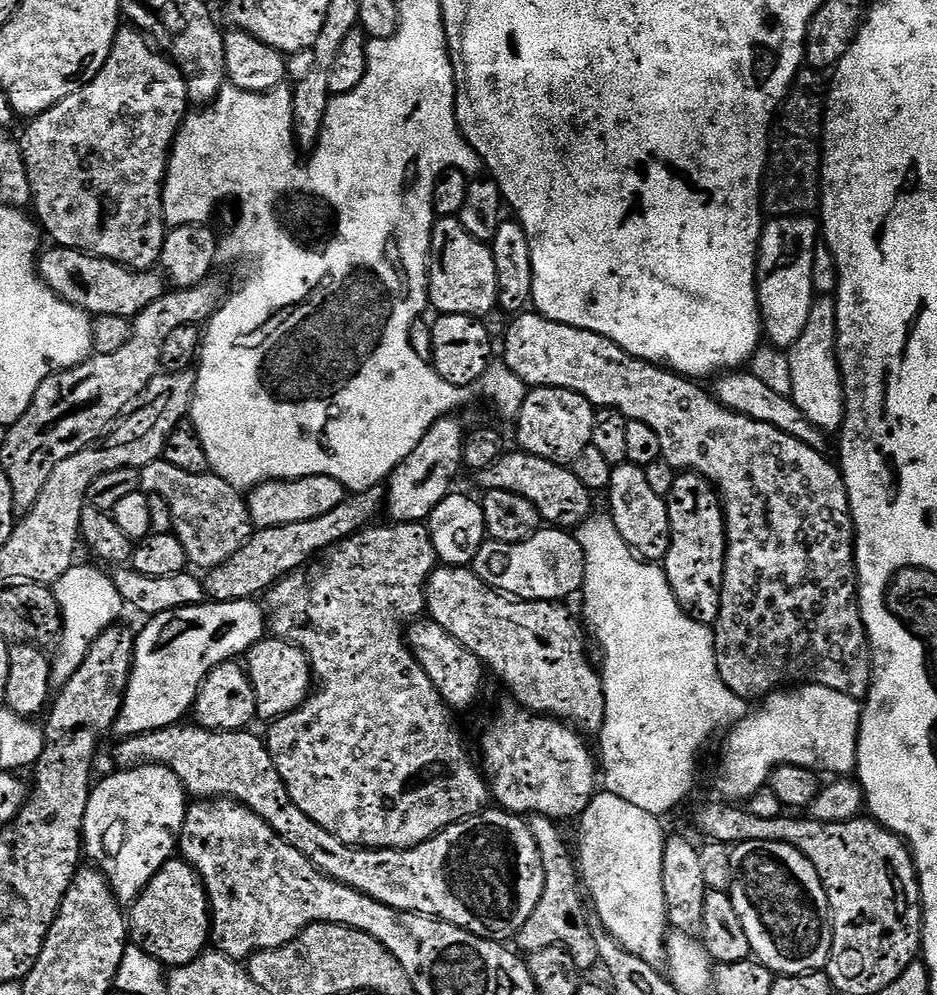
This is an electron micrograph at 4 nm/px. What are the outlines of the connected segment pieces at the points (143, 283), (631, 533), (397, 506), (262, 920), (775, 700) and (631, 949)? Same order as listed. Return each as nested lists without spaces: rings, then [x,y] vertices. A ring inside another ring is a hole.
[[[85,252],[70,261],[70,268],[70,284],[61,289],[60,295],[68,304],[92,316],[133,319],[168,290],[167,278],[161,271],[137,272],[110,259],[102,259],[100,256],[92,256]]]
[[[627,462],[617,464],[612,469],[612,477],[606,489],[610,513],[614,525],[622,534],[632,551],[641,559],[653,562],[662,562],[668,553],[668,547],[672,541],[670,530],[670,514],[668,513],[668,501],[663,495],[656,493],[652,485],[649,473]]]
[[[456,418],[436,420],[434,426],[414,446],[412,453],[392,471],[386,481],[386,516],[398,524],[418,524],[427,521],[434,509],[453,491],[452,483],[462,472],[466,428]]]
[[[196,810],[189,811],[182,830],[180,831],[179,851],[182,853],[183,859],[195,868],[200,879],[204,881],[204,890],[208,894],[208,903],[210,905],[210,944],[217,952],[221,952],[224,956],[229,956],[231,960],[237,962],[247,961],[248,957],[256,952],[265,952],[271,948],[281,948],[300,935],[305,928],[312,924],[347,924],[355,925],[356,920],[360,920],[364,916],[364,908],[359,904],[358,893],[355,888],[347,888],[344,884],[337,884],[336,881],[325,876],[319,868],[316,868],[297,850],[294,846],[290,846],[274,829],[272,829],[261,816],[251,814],[243,814],[244,816],[199,816]]]
[[[805,684],[793,687],[791,690],[777,690],[761,704],[764,705],[757,712],[756,709],[749,711],[744,719],[727,729],[723,737],[725,740],[720,748],[720,777],[717,778],[716,784],[720,787],[719,795],[725,801],[744,802],[747,796],[754,795],[760,787],[763,789],[768,783],[768,777],[783,764],[810,768],[820,774],[855,773],[856,751],[860,741],[861,701],[829,688],[819,688],[816,684]]]
[[[604,790],[601,791],[599,794],[593,796],[592,801],[590,802],[590,806],[587,808],[586,811],[584,811],[584,815],[579,817],[578,824],[580,824],[580,854],[578,852],[578,869],[579,869],[579,875],[582,877],[582,884],[583,887],[586,889],[587,895],[590,897],[592,895],[592,900],[594,903],[596,903],[596,913],[594,912],[595,919],[598,919],[600,922],[602,922],[602,926],[605,926],[608,933],[611,934],[612,937],[615,938],[617,944],[620,945],[620,948],[626,949],[626,951],[636,957],[642,959],[642,962],[646,963],[650,969],[654,970],[657,976],[665,976],[667,975],[667,972],[669,970],[669,958],[668,958],[668,947],[667,947],[667,934],[670,930],[670,925],[668,922],[668,907],[666,906],[666,896],[665,891],[663,889],[663,881],[662,881],[662,854],[664,853],[664,842],[666,839],[666,831],[664,832],[664,828],[662,825],[661,817],[659,816],[651,816],[650,813],[648,813],[646,810],[638,810],[638,806],[630,806],[630,802],[626,802],[622,798],[618,798],[614,793]]]

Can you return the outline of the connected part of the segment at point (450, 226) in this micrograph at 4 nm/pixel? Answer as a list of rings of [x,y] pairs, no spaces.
[[[437,219],[435,231],[444,235],[428,273],[428,302],[445,316],[488,318],[498,304],[498,270],[491,247],[485,241],[466,234],[459,219]]]

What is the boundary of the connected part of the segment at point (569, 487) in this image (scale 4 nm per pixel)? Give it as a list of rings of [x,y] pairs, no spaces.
[[[523,450],[515,451],[509,451],[486,470],[475,473],[474,480],[481,484],[481,489],[506,490],[526,498],[526,502],[530,502],[538,510],[545,525],[568,530],[583,523],[593,511],[594,496],[586,486],[582,486],[582,482],[578,482],[571,467],[531,456]]]

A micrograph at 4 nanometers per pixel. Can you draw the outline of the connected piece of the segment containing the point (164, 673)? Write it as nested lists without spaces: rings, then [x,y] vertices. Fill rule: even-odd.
[[[255,599],[250,600],[235,600],[234,602],[205,602],[203,604],[195,604],[189,608],[179,608],[178,610],[170,610],[169,612],[163,612],[157,616],[151,617],[147,621],[148,625],[145,626],[141,632],[138,632],[136,636],[136,649],[132,655],[132,673],[128,679],[128,689],[124,695],[124,704],[120,707],[120,714],[116,717],[114,725],[114,732],[117,732],[117,737],[127,738],[129,736],[137,736],[143,732],[153,732],[159,728],[170,728],[174,724],[179,724],[185,718],[184,715],[193,711],[196,696],[200,692],[200,686],[203,684],[206,677],[211,674],[219,664],[227,664],[240,658],[240,655],[251,653],[252,647],[258,643],[261,643],[266,636],[266,612],[263,607],[260,608],[256,605]]]

